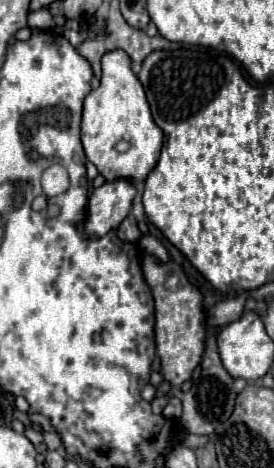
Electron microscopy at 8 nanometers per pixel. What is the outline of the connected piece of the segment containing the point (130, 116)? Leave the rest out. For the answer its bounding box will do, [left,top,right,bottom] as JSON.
[82,51,162,183]

